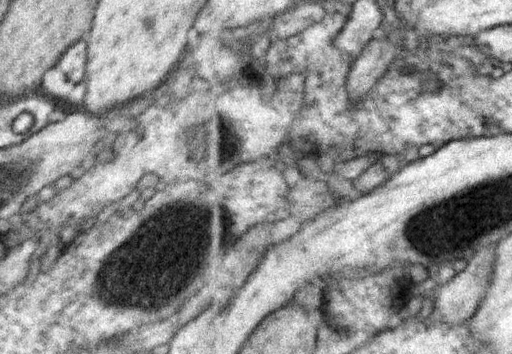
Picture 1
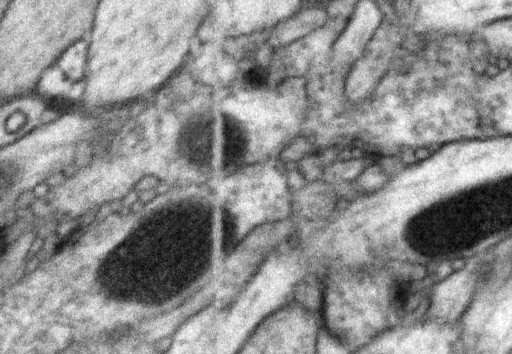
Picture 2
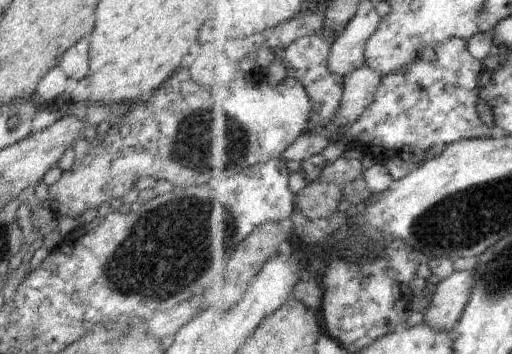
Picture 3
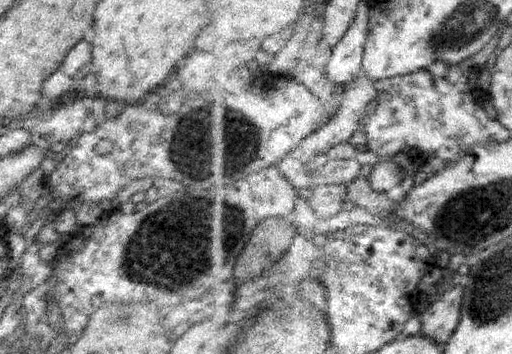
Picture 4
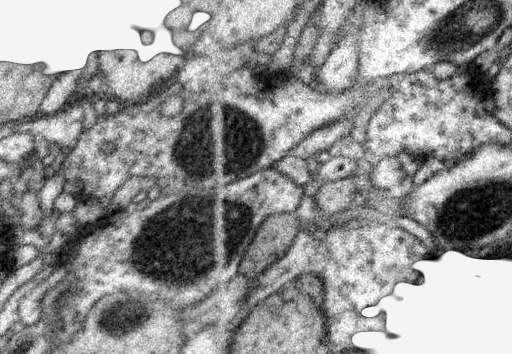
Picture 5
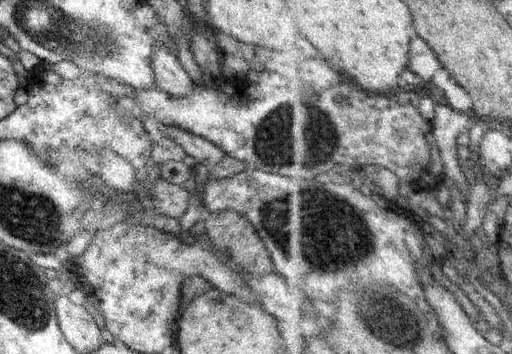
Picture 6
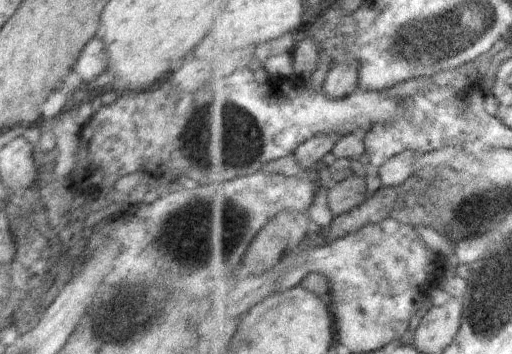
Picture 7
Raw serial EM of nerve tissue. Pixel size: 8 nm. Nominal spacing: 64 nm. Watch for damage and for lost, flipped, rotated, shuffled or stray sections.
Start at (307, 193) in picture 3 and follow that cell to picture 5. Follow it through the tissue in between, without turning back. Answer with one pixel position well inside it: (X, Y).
(336, 197)

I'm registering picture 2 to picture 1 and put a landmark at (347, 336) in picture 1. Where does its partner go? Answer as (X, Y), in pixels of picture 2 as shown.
(346, 339)

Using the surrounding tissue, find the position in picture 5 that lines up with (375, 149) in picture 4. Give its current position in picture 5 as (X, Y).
(373, 147)

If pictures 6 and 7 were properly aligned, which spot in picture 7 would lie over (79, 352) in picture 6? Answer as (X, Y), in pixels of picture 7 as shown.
(436, 353)

